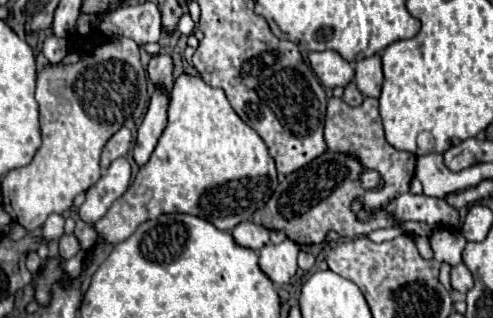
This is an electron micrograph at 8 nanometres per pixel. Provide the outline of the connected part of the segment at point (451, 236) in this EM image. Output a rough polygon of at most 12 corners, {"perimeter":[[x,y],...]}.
{"perimeter":[[440,228],[430,236],[436,260],[450,266],[462,262],[466,246],[456,228]]}

